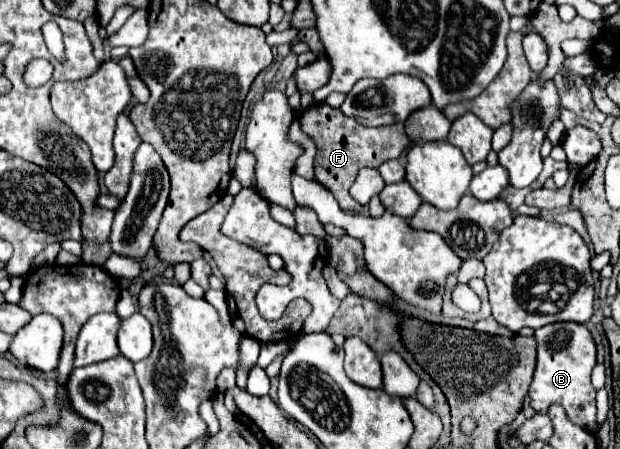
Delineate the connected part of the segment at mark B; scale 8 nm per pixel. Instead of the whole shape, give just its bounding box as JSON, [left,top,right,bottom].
[529,322,595,430]

